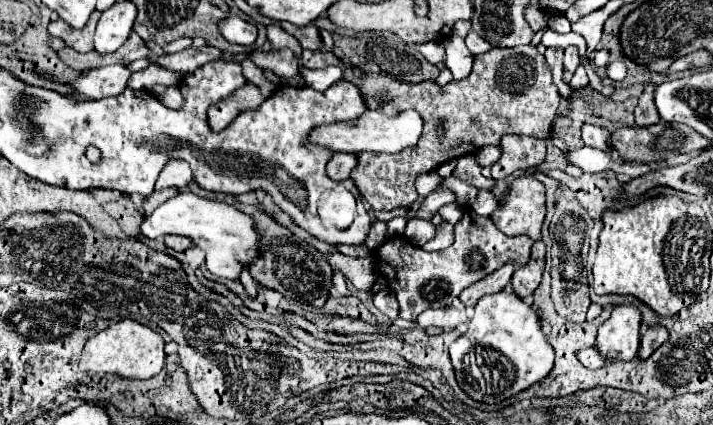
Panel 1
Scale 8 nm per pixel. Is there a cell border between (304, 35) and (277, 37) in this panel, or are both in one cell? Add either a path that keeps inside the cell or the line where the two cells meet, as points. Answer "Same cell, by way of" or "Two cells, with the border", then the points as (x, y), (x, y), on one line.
Two cells, with the border (278, 23), (287, 33), (289, 33), (289, 35), (295, 37), (295, 39), (301, 44), (301, 47), (304, 50)

